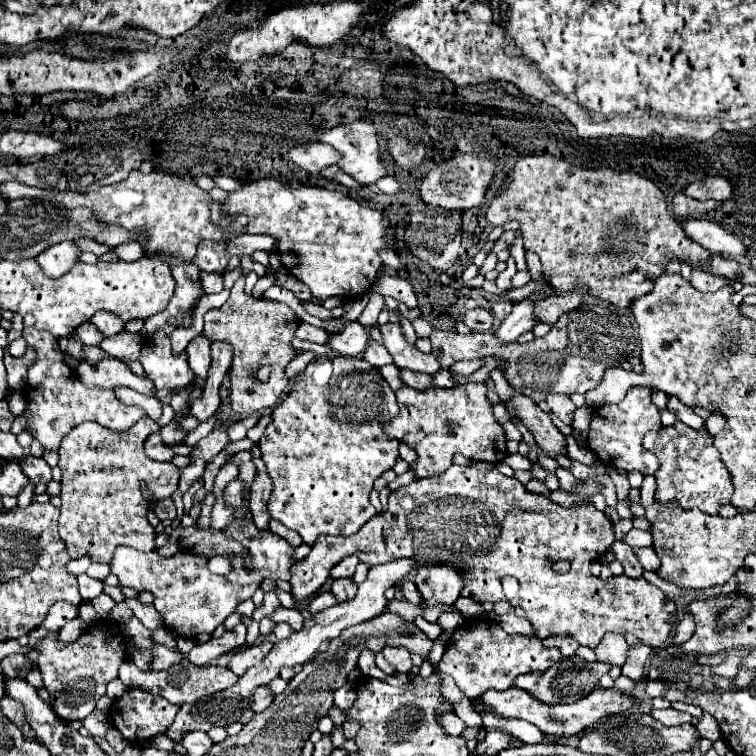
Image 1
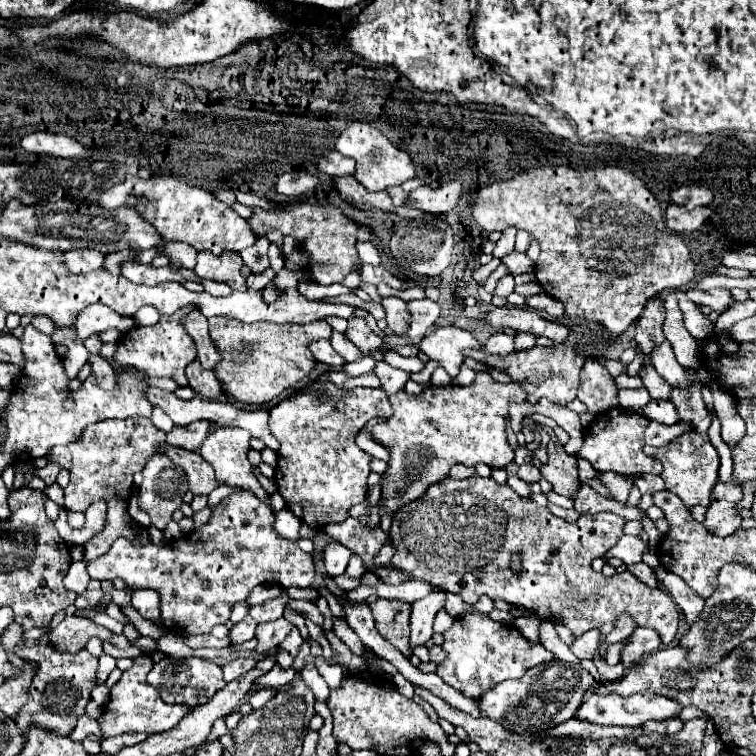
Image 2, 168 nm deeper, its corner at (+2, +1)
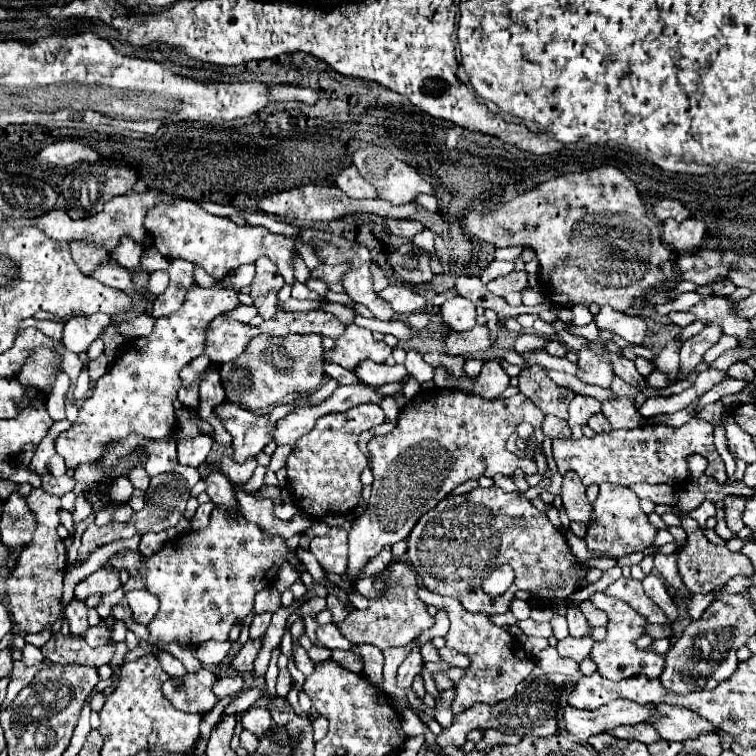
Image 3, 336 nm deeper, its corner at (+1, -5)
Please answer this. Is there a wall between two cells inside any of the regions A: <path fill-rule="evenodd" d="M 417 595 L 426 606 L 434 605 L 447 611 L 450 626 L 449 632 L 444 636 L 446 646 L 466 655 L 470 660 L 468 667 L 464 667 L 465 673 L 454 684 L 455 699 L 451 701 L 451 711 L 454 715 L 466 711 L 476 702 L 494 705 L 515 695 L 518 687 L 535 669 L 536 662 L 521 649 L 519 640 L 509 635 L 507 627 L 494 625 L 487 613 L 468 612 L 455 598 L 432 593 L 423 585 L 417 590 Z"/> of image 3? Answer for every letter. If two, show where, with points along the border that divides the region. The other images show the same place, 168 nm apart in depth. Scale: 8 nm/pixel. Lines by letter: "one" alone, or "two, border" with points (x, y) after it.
A: one

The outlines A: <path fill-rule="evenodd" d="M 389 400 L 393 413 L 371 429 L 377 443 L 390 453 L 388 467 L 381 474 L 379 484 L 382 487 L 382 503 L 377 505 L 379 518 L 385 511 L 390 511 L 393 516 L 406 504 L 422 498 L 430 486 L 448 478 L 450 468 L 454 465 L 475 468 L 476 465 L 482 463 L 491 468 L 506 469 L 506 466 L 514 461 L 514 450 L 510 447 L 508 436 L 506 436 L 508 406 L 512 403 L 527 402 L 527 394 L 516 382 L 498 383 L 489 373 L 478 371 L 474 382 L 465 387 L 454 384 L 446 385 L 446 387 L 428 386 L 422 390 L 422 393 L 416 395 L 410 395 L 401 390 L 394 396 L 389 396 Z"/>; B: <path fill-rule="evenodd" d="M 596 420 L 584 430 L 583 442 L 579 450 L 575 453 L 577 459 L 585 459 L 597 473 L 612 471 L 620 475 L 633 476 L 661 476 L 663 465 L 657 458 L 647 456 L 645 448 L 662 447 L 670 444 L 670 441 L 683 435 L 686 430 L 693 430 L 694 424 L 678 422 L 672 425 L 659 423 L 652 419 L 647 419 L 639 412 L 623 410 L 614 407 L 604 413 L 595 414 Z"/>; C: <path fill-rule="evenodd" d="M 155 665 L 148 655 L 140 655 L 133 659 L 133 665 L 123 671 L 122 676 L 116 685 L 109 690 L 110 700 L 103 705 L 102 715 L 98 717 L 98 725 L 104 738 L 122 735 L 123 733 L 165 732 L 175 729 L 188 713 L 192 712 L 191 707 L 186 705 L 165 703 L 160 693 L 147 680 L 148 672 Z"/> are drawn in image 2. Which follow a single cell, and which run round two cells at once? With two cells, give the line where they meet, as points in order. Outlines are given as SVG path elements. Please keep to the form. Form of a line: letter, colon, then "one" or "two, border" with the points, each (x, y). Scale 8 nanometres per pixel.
A: one
B: one
C: one

